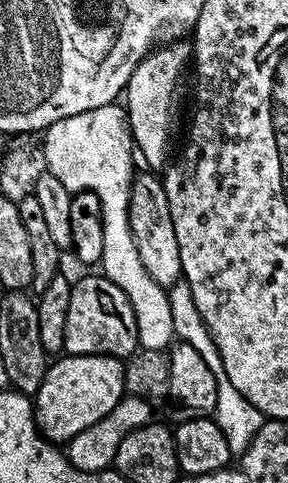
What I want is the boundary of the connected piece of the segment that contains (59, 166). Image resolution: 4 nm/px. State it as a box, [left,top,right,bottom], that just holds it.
[41,102,265,454]

